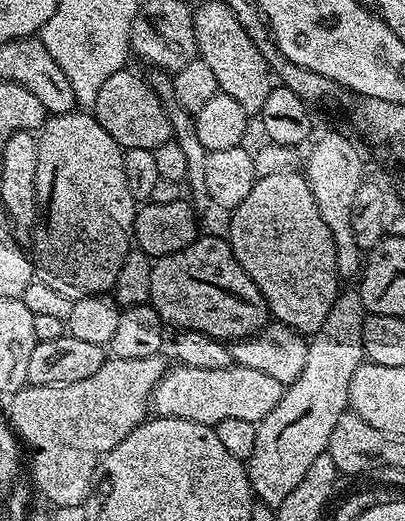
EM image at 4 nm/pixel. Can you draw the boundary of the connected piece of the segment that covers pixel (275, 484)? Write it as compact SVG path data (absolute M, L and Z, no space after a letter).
M352 287L337 295L330 307L330 315L326 315L322 327L311 334L302 375L285 388L282 399L278 399L278 407L274 407L266 419L256 422L254 455L250 455L246 468L248 481L259 504L280 505L282 499L298 487L314 459L328 452L334 426L349 408L350 379L365 360L362 347L365 316L359 288Z

